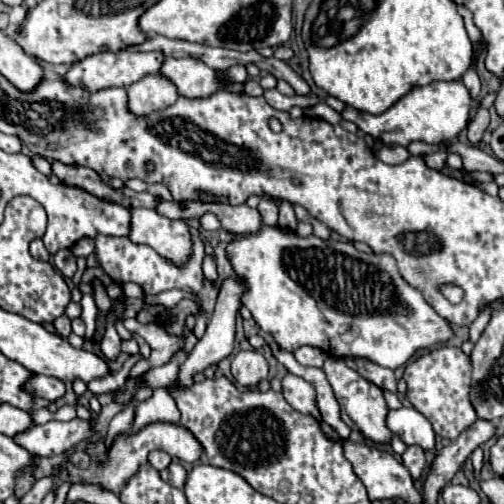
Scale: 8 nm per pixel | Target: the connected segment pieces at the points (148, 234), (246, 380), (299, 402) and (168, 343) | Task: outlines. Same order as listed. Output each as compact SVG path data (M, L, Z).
M131 209L129 241L153 247L161 257L173 263L185 263L191 253L191 233L185 221L173 221L157 215L153 209Z
M239 351L231 361L231 373L235 381L247 389L259 385L259 381L267 379L267 361L259 351Z
M287 373L283 377L283 397L287 399L287 403L305 413L305 415L313 415L317 421L321 421L321 415L317 411L317 399L315 399L315 391L313 385L297 375Z
M125 319L123 325L131 331L141 335L149 345L151 345L151 357L138 361L130 370L128 379L135 379L145 373L147 370L165 365L171 355L183 347L183 337L171 337L163 329L159 329L155 323L143 325L137 319Z

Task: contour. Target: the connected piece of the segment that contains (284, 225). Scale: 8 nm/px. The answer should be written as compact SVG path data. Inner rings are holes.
M289 201L279 203L279 227L285 231L295 231L295 227L297 227L293 205Z

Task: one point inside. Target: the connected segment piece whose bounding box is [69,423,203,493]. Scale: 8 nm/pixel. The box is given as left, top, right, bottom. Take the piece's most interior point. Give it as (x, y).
(111, 468)

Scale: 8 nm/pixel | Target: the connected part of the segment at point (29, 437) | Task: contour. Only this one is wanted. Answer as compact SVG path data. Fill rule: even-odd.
M83 419L73 421L49 421L45 425L35 425L29 431L15 437L15 441L29 453L39 457L63 455L75 449L83 439L91 435L93 423Z

